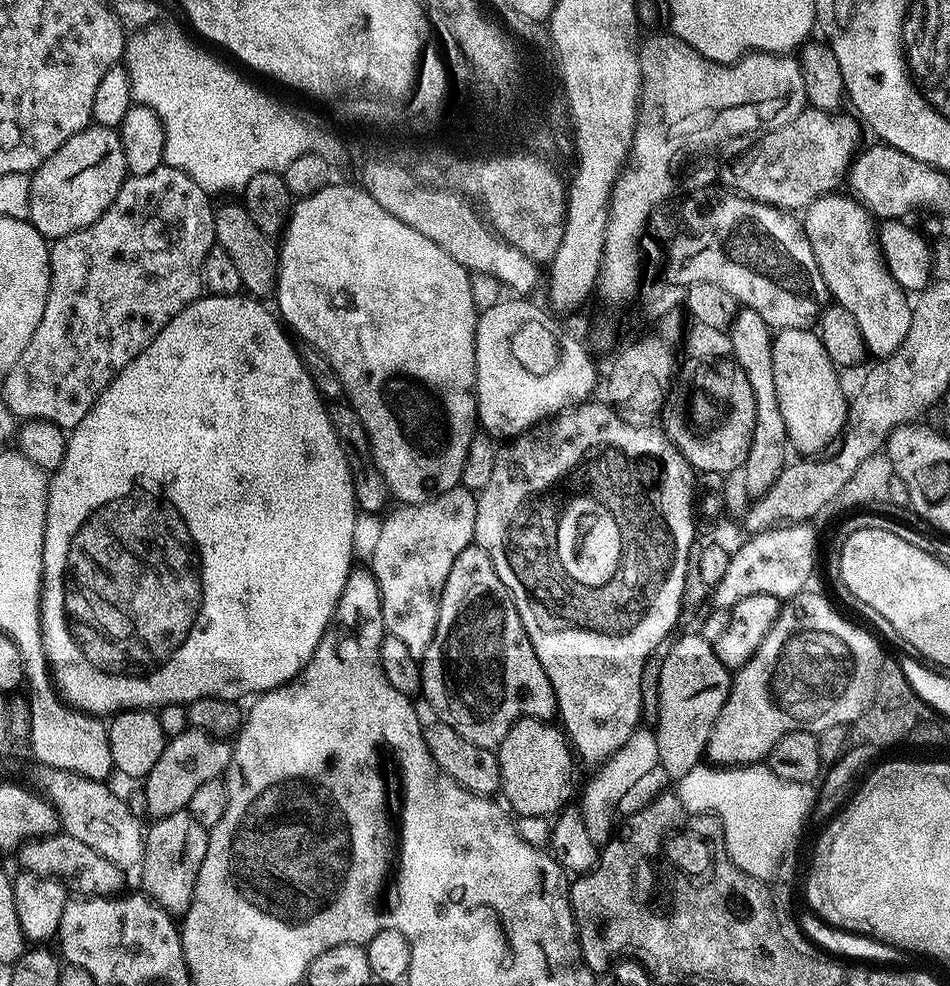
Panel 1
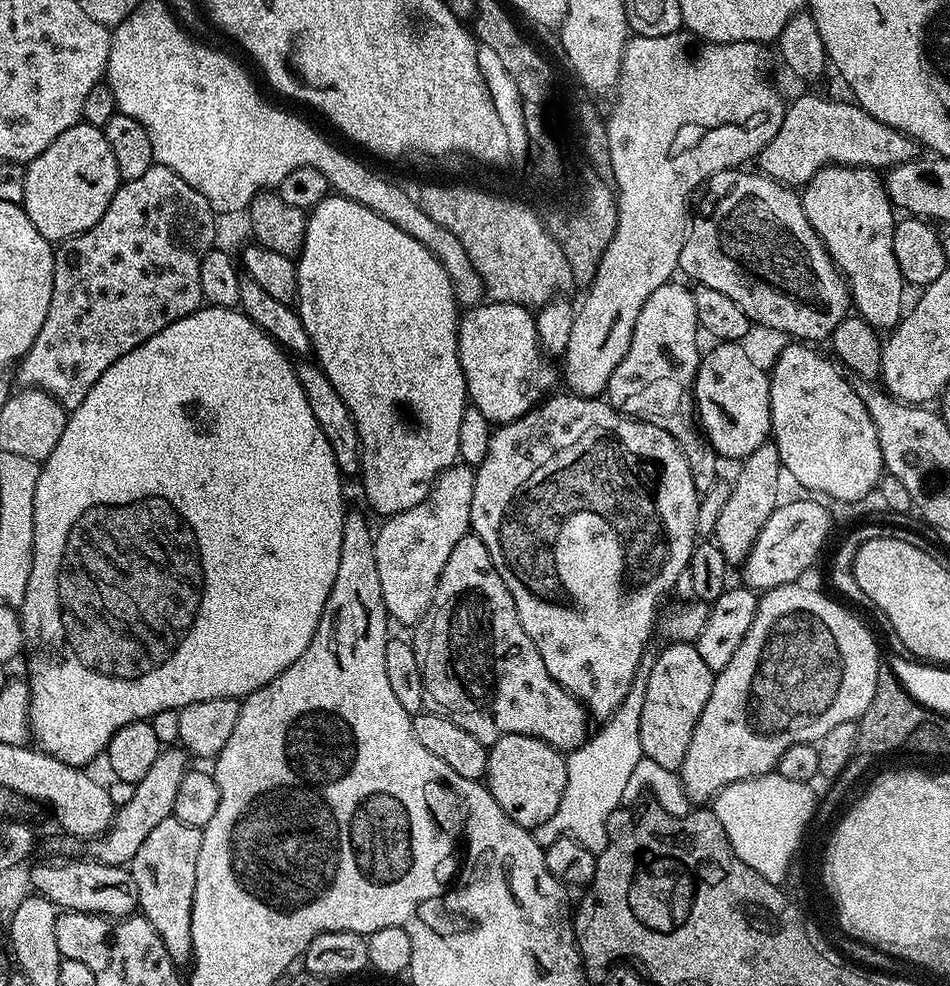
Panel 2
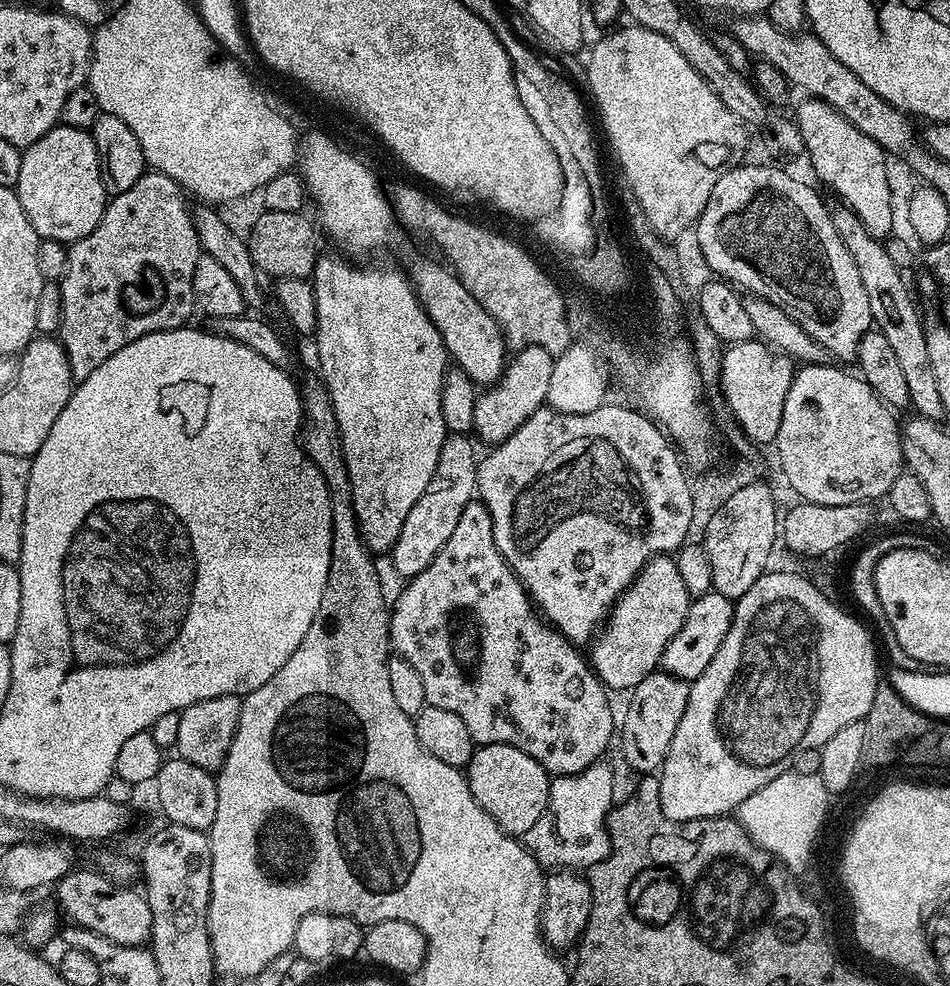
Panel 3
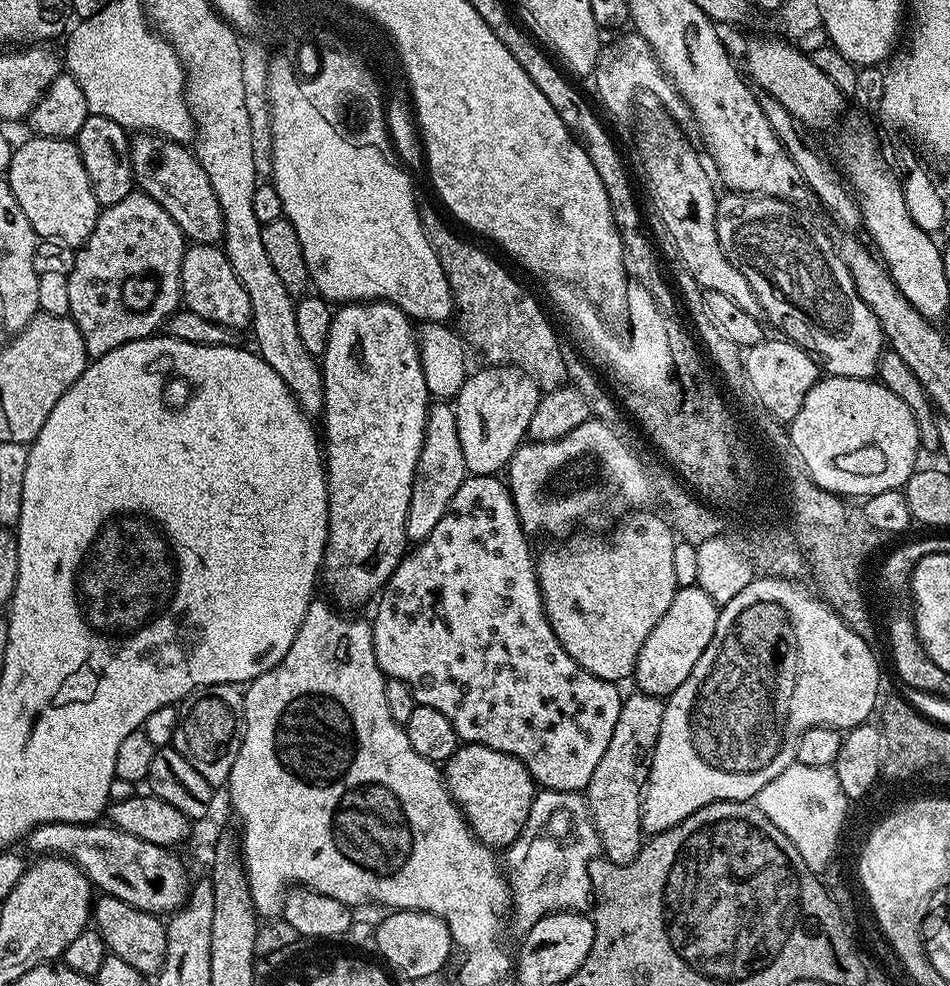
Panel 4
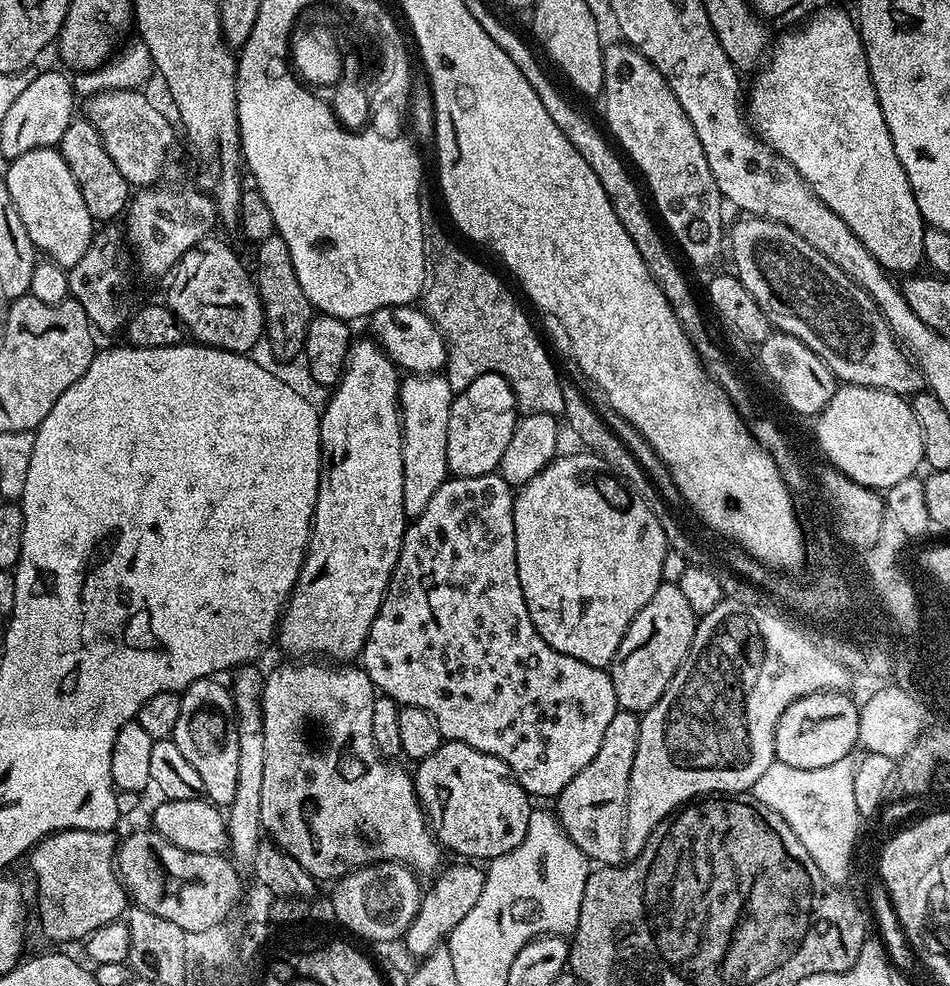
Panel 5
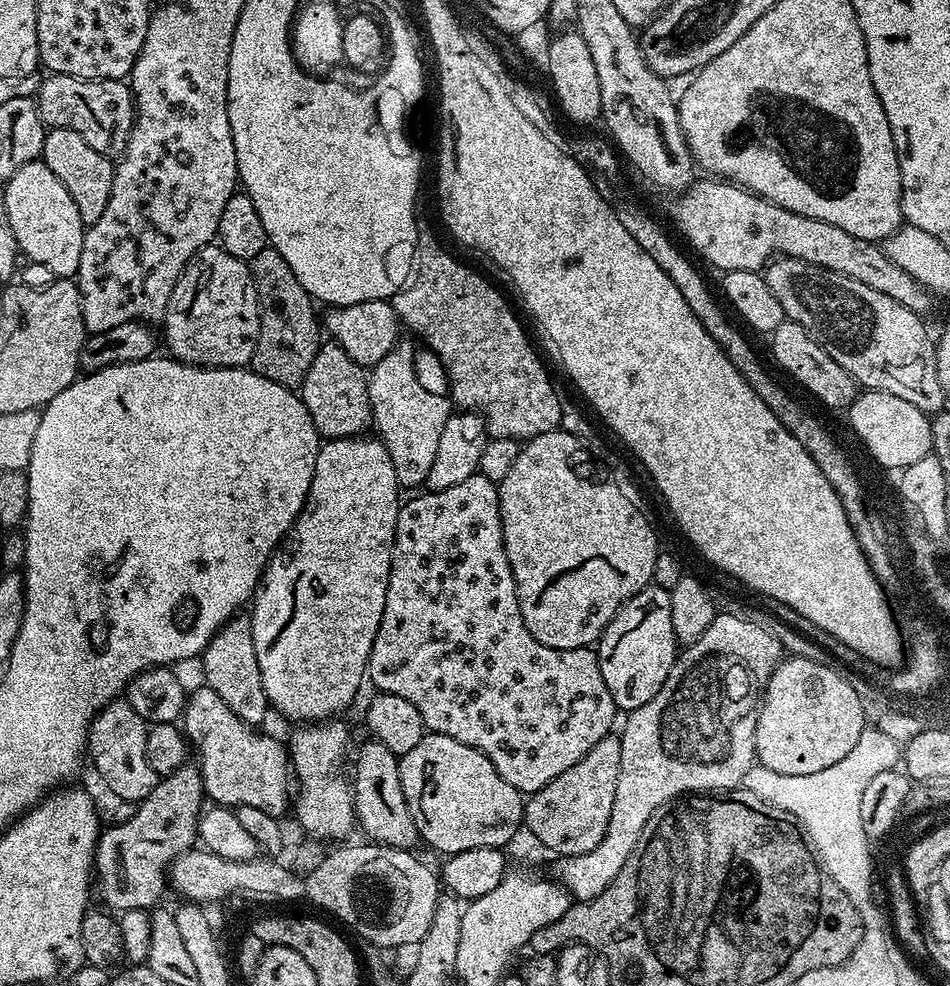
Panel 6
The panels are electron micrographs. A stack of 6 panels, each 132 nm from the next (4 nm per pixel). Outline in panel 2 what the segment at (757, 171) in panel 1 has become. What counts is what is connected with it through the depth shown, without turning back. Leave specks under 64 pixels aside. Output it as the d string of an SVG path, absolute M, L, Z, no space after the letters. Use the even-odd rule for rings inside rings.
M800 96L793 104L791 101L784 109L782 126L778 126L778 134L774 134L774 138L770 138L768 145L760 152L759 171L785 186L803 186L808 184L810 178L814 178L818 170L823 168L833 166L863 168L867 166L873 170L881 170L880 168L889 170L895 168L897 164L917 159L918 145L911 136L906 136L878 122L878 118L871 116L859 104L845 100L827 100L824 96Z

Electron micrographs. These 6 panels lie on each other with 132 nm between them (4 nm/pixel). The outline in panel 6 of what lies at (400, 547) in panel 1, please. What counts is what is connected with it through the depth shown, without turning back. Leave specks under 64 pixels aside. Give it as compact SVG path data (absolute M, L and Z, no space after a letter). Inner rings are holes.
M407 338L396 341L396 345L368 372L368 393L370 394L370 406L372 407L372 422L379 439L383 440L386 450L390 454L390 462L394 462L394 474L396 480L408 490L416 490L427 481L430 474L430 466L434 466L434 458L438 455L438 442L442 438L442 426L446 426L449 416L454 408L447 395L439 396L431 392L420 381L416 373L416 348Z

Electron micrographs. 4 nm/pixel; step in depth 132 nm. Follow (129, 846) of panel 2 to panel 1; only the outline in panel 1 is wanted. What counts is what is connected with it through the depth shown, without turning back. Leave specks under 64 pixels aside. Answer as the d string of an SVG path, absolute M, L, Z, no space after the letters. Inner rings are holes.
M193 728L171 737L164 745L162 758L154 762L154 770L150 770L142 780L144 804L149 814L152 818L159 818L185 811L194 793L206 782L221 779L227 773L231 761L232 744L223 737Z

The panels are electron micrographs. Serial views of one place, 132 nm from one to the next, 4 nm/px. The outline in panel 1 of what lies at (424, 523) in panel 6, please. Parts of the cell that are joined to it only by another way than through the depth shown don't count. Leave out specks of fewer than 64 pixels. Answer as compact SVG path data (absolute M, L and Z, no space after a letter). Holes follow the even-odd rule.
M470 546L454 558L454 566L450 566L450 574L442 590L438 626L419 666L422 696L436 711L435 719L458 730L458 734L474 742L474 746L495 749L524 717L551 721L557 715L552 683L550 678L546 678L546 670L542 670L542 662L538 662L538 654L534 654L534 646L522 626L522 618L518 618L512 595L498 578L494 562L490 562L486 550L479 546Z

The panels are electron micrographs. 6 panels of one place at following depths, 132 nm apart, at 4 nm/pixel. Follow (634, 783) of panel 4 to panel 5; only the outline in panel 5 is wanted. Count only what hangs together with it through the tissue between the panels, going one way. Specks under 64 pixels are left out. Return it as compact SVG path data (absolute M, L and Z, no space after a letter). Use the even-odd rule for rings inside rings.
M617 710L590 766L586 766L586 770L578 770L578 774L570 778L568 785L554 800L556 818L574 846L578 846L578 850L582 850L589 861L600 866L620 866L626 860L626 806L630 798L630 770L634 770L639 733L640 716L634 712Z

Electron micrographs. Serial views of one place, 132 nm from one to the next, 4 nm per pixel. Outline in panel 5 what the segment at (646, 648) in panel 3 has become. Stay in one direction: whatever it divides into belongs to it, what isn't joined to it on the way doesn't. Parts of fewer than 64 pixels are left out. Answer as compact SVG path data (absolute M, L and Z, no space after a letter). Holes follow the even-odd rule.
M587 450L580 452L568 452L557 455L555 460L551 460L542 471L534 474L524 484L519 485L514 496L514 542L516 543L516 561L518 562L518 582L522 586L522 594L526 598L526 610L530 610L530 622L542 634L542 638L554 650L562 654L570 654L570 658L578 658L595 668L607 669L611 665L614 654L638 610L654 598L654 590L662 583L662 558L670 551L666 534L660 525L659 519L655 517L653 510L647 506L646 502L632 493L622 480L609 471L607 465L595 455Z

